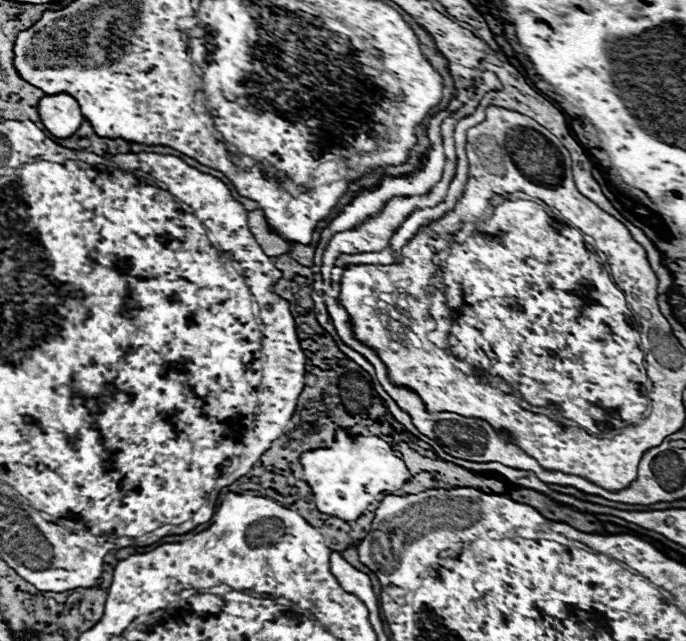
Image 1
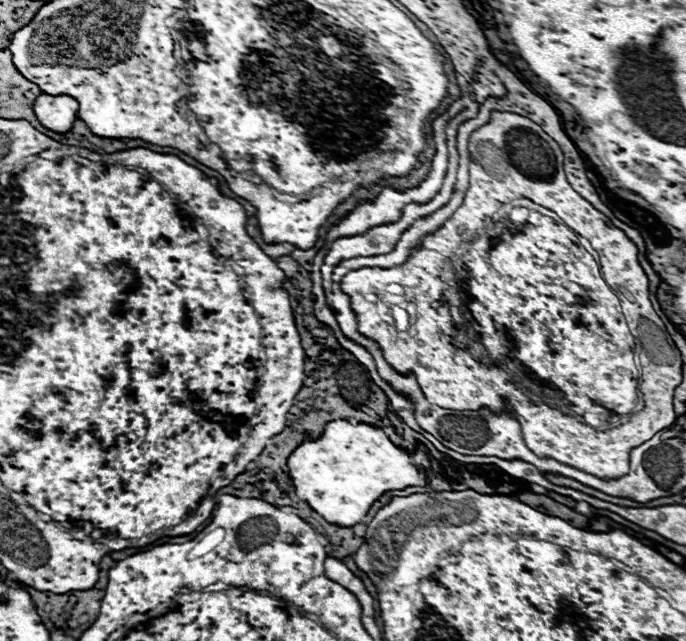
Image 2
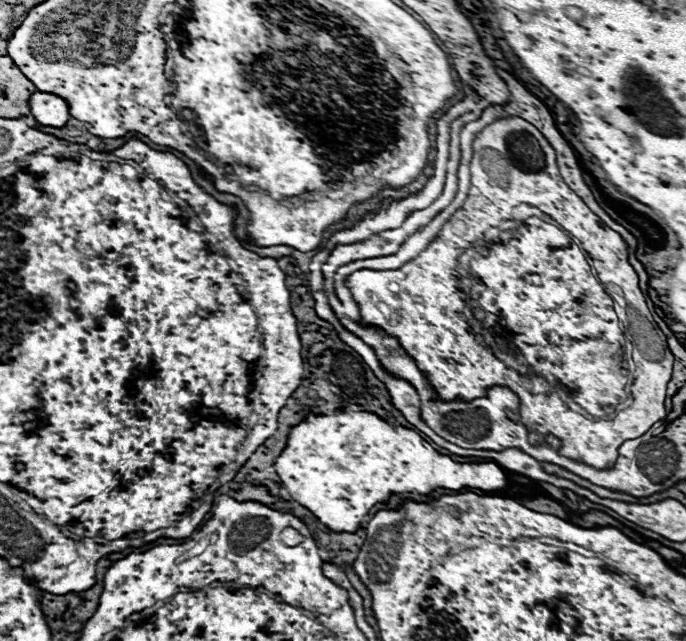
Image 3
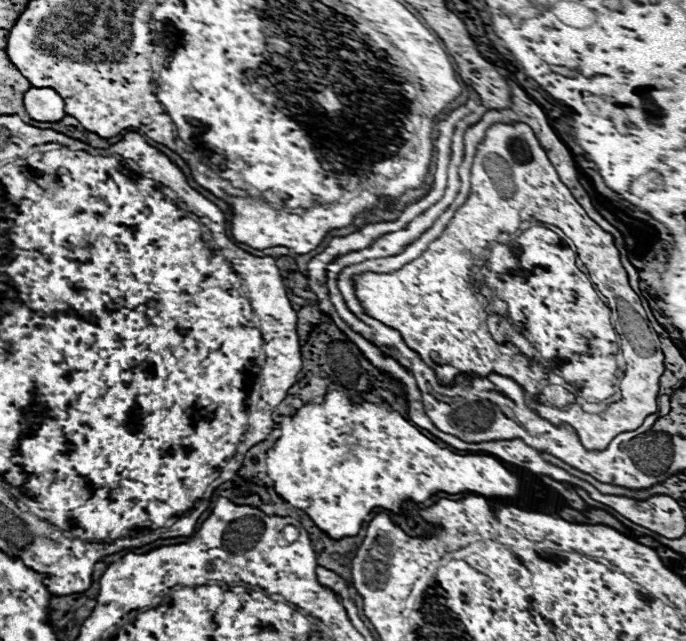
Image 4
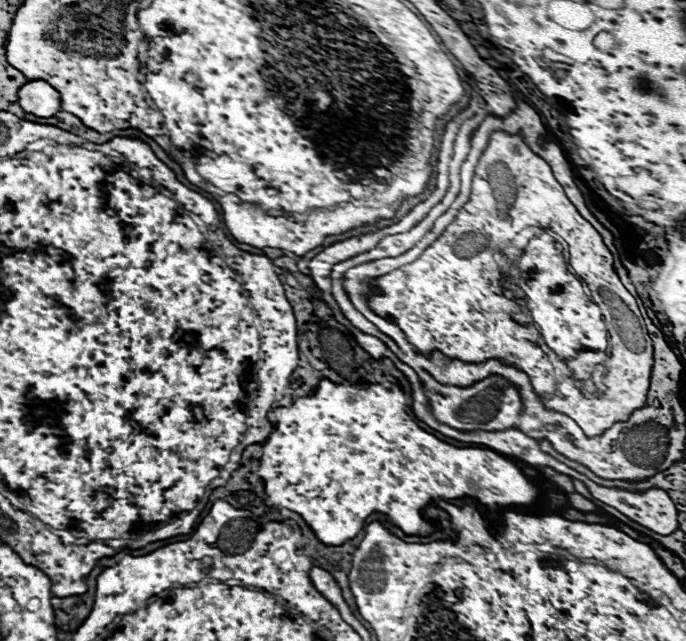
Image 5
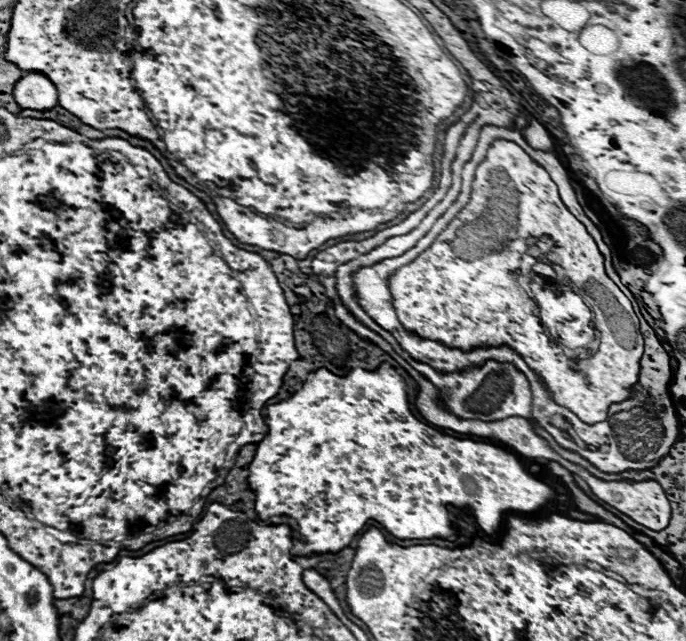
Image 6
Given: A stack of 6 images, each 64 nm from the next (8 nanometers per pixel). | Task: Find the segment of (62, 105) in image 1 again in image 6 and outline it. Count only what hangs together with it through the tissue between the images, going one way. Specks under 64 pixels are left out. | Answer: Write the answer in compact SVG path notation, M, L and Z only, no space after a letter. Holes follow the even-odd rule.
M28 72L22 76L14 84L12 96L20 108L48 110L58 104L58 90L42 72Z

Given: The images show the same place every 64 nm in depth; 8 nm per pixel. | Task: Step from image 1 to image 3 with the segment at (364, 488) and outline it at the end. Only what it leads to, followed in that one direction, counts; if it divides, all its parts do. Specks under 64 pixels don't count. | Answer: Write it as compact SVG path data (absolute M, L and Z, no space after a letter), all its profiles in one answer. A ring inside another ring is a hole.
M348 406L332 414L310 412L306 420L292 426L286 446L274 462L274 470L292 500L308 508L332 532L358 530L372 508L362 488L374 488L374 504L378 504L388 502L396 494L394 488L428 496L434 488L458 491L466 487L495 492L505 490L509 484L504 470L494 462L454 462L426 442L418 430L404 428L398 422L386 422L374 412L354 412ZM334 510L340 510L340 516L328 516Z

